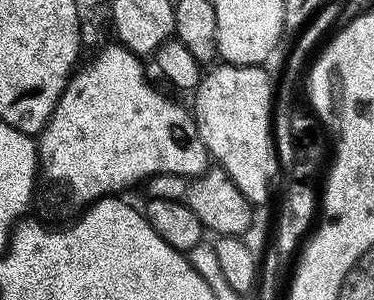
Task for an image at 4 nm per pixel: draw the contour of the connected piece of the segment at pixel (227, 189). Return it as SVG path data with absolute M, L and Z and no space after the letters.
M207 166L202 174L193 177L154 175L151 179L145 180L145 187L150 199L171 199L188 205L188 209L192 209L192 213L196 213L196 217L200 217L203 228L207 232L214 231L215 236L242 237L250 227L252 205L244 197L244 193L240 193L240 189L236 189L236 181L232 181L232 177L228 177L228 173L220 166Z

